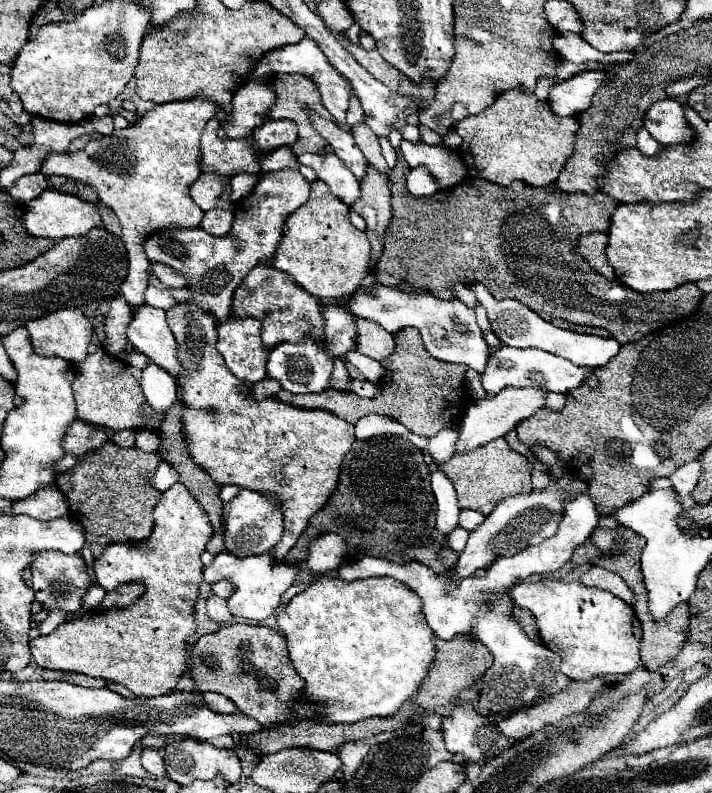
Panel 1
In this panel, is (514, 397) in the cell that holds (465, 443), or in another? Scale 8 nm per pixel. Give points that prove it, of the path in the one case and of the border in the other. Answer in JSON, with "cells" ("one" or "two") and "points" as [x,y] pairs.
{"cells":"one","points":[[486,416]]}

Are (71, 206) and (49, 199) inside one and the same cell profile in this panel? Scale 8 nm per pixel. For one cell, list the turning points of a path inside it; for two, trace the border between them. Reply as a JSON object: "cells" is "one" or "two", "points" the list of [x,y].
{"cells":"one","points":[[60,206]]}

